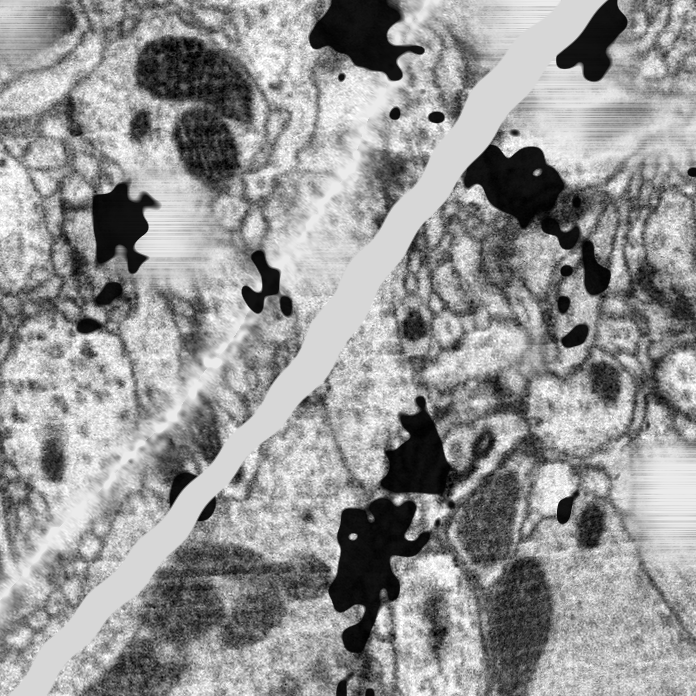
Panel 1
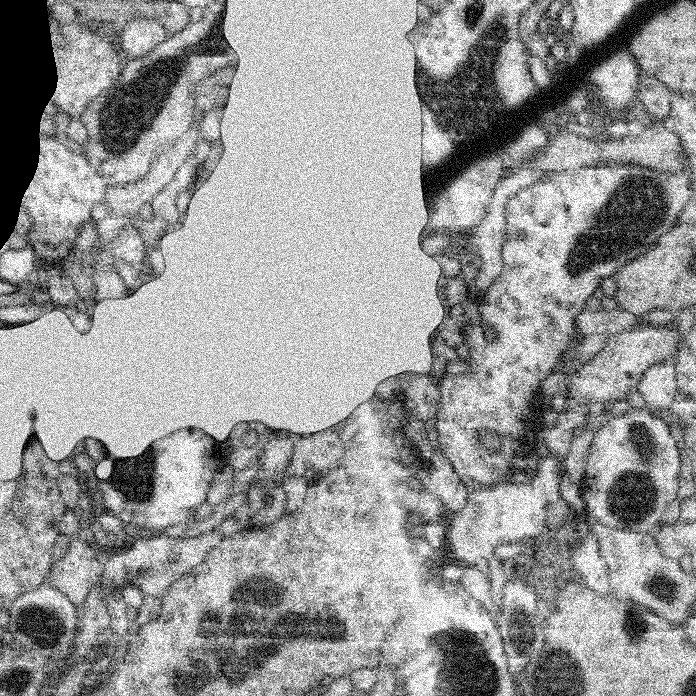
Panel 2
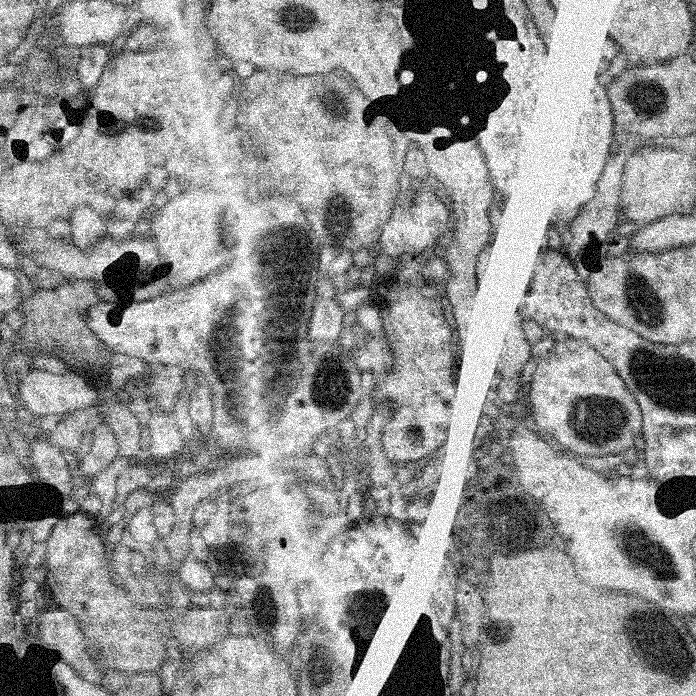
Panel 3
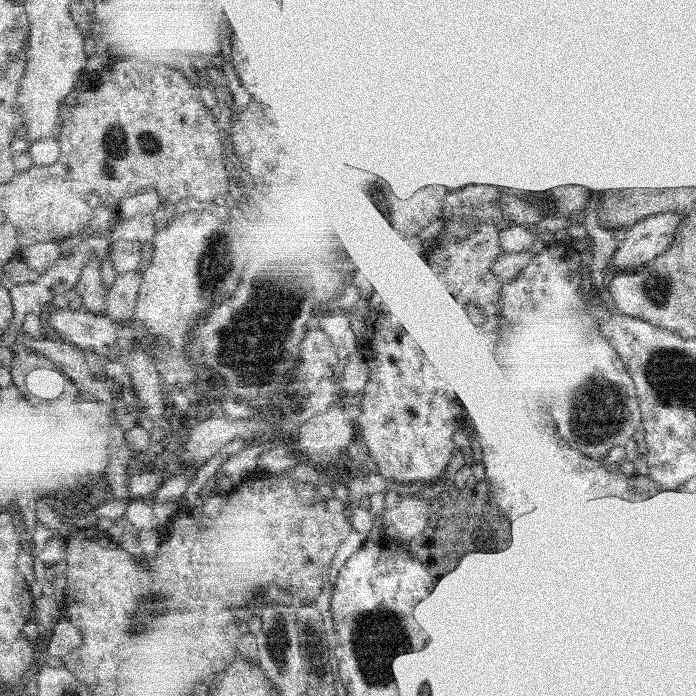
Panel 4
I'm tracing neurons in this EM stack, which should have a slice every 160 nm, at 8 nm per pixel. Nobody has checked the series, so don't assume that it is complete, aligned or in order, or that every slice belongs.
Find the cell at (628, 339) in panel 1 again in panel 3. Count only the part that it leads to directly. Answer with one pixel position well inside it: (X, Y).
(684, 293)

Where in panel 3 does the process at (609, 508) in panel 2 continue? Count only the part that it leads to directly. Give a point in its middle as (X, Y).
(578, 396)

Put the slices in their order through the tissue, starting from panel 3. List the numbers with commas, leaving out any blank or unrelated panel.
3, 4, 2, 1

